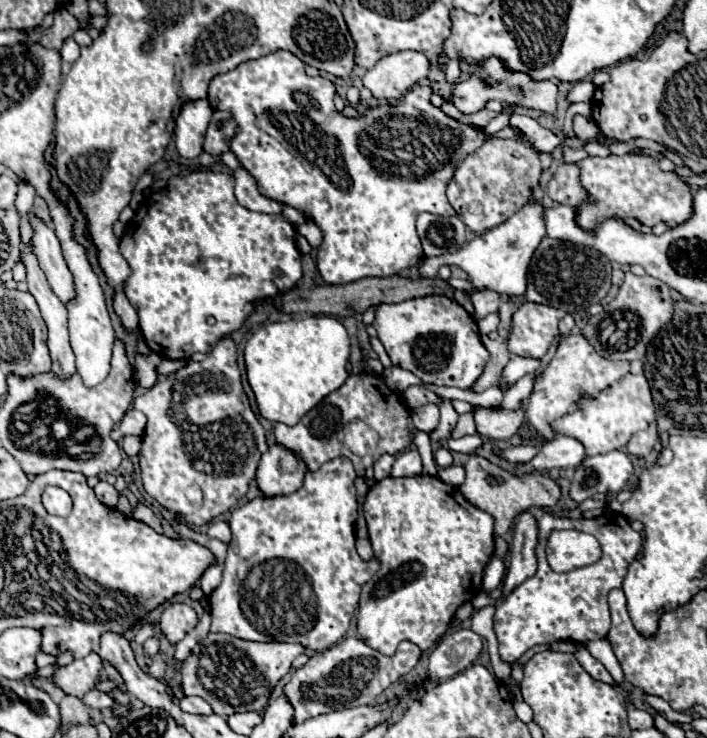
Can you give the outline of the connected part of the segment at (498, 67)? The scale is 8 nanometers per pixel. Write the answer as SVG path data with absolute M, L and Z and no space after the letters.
M488 57L480 63L476 63L476 69L470 73L466 81L454 83L452 85L452 103L462 111L462 113L476 113L486 107L488 101L500 101L506 105L520 105L520 107L530 107L530 109L540 109L544 113L554 115L556 113L556 85L546 79L546 81L536 81L526 73L520 71L510 71L504 67L504 63L498 57Z

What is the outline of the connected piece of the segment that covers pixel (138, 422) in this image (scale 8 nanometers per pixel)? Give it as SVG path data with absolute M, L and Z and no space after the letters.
M130 409L125 413L124 419L122 419L122 423L120 423L116 433L118 433L118 437L142 435L144 427L146 427L146 417L144 417L144 414L136 409Z

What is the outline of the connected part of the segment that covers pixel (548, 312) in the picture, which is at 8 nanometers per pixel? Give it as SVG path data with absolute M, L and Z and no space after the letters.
M524 303L514 313L514 329L508 339L508 349L520 357L542 359L558 335L558 321L566 313L554 307Z

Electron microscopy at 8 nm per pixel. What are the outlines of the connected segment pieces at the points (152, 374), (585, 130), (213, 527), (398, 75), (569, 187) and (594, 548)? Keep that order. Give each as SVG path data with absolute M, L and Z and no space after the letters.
M156 353L150 355L136 355L136 363L134 363L134 371L136 371L136 381L140 387L152 387L156 383L156 365L162 359Z
M574 115L574 133L576 133L576 137L586 139L586 141L598 141L598 137L600 137L596 123L588 121L582 115Z
M212 521L210 527L208 527L208 535L216 537L216 539L220 539L224 543L228 543L230 541L230 527L228 527L226 521Z
M400 51L382 57L364 75L364 87L378 99L400 99L414 83L426 79L430 61L420 51Z
M564 163L554 171L554 177L546 189L548 197L560 205L582 205L594 203L588 191L582 187L580 181L580 167L576 163Z
M552 531L546 555L556 573L566 573L596 563L602 557L602 547L594 535L582 531Z

